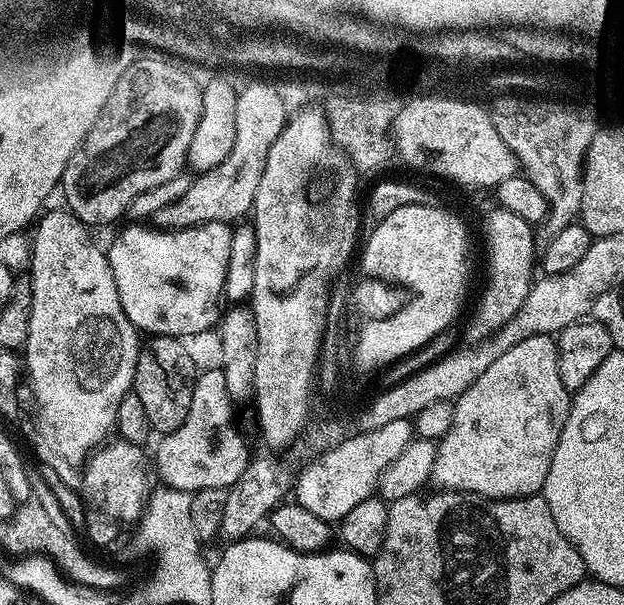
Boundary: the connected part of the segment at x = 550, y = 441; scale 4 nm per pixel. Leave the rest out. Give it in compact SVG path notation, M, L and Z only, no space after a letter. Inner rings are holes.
M536 336L535 338L523 338L507 354L499 354L479 378L468 388L462 396L457 397L453 404L453 421L451 430L437 444L437 466L433 469L433 480L442 489L450 492L470 492L476 496L488 496L491 500L515 500L518 496L538 495L545 487L547 470L551 470L551 458L555 454L555 446L559 442L559 434L569 417L569 406L571 403L571 393L563 386L563 378L559 378L559 354L557 353L557 341L553 336Z

